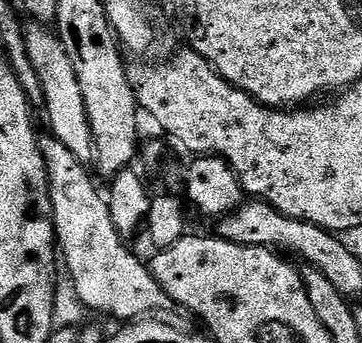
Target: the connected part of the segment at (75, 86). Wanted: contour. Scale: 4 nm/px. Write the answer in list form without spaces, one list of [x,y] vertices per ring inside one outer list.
[[[37,21],[25,24],[24,39],[28,61],[32,61],[36,77],[40,77],[46,98],[44,112],[50,118],[49,134],[56,136],[72,154],[80,157],[82,163],[93,164],[94,137],[88,121],[88,109],[84,109],[84,93],[80,93],[80,81],[76,81],[76,69],[72,69],[72,57],[68,57],[68,49],[64,49],[57,30]]]

